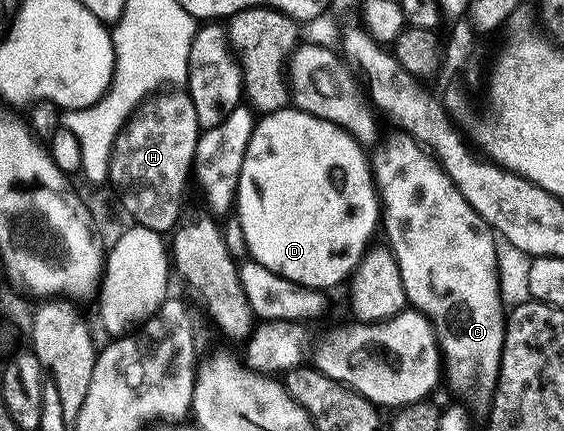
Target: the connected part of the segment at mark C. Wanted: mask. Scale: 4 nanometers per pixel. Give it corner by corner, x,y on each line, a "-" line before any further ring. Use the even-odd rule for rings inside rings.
397,136
401,137
385,146
382,144
376,150
378,153
372,154
371,168
383,210
383,233
385,229
388,248
393,250
399,275
403,279
405,300
432,322
443,352
447,381
465,389
468,385
476,386
485,373
491,381
496,380
505,342
505,320
503,309
501,313
501,281
497,278
498,242
495,234
475,211
475,207
471,207
471,203
459,195
455,183
451,183
448,175
441,170
436,158
412,137

